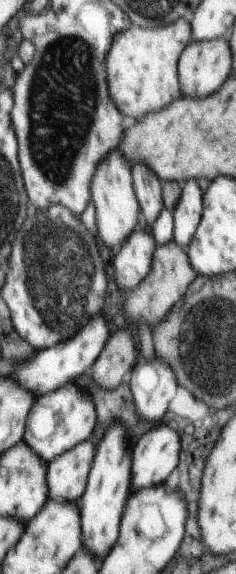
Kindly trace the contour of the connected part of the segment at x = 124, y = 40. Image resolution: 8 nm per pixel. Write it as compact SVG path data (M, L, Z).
M186 19L164 27L138 27L133 25L114 38L113 49L107 59L110 92L123 115L131 122L143 119L181 97L181 85L177 75L177 62L182 50L192 41L191 24Z

